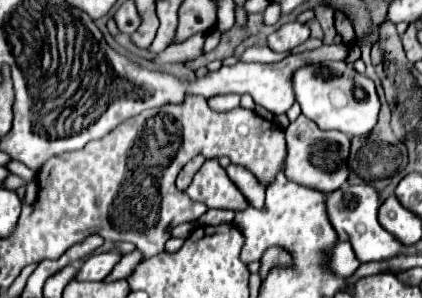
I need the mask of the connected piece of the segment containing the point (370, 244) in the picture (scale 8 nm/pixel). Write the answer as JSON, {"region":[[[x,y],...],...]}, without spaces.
{"region":[[[358,184],[358,186],[340,186],[336,192],[326,194],[326,212],[328,220],[338,236],[338,242],[344,238],[352,244],[352,250],[360,262],[370,262],[370,260],[384,260],[384,258],[394,258],[400,254],[402,244],[394,240],[380,224],[378,224],[378,194],[372,186],[368,184]]]}

